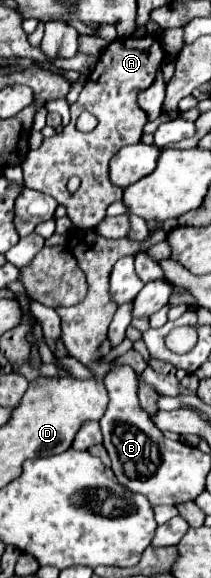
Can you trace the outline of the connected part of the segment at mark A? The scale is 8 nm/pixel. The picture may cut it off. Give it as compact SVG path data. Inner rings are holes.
M144 35L144 37L138 37L138 39L128 39L130 43L126 43L126 39L118 39L114 43L110 43L104 53L100 55L96 67L92 69L92 73L88 75L88 81L78 97L76 103L70 105L70 123L66 125L66 129L62 127L60 133L56 133L54 137L50 139L42 139L42 145L28 153L24 157L24 161L20 163L22 165L22 171L24 171L24 185L28 189L34 189L34 191L40 191L44 195L50 195L54 197L62 207L66 207L66 215L68 219L72 221L72 225L76 229L90 229L90 227L96 227L96 223L100 223L100 219L106 217L106 209L110 203L114 201L120 201L122 199L122 187L116 187L110 177L108 177L108 163L110 159L124 147L124 145L132 145L132 143L138 143L140 141L140 135L142 135L142 129L146 125L146 115L144 111L138 107L136 103L136 95L140 89L146 89L154 83L160 67L162 67L162 61L166 59L166 53L162 49L162 43L160 43L160 37L158 35ZM82 111L90 111L96 119L98 119L98 125L94 127L94 131L90 133L80 133L76 131L76 119ZM70 177L80 177L80 189L72 195L68 193L66 189L66 183Z

